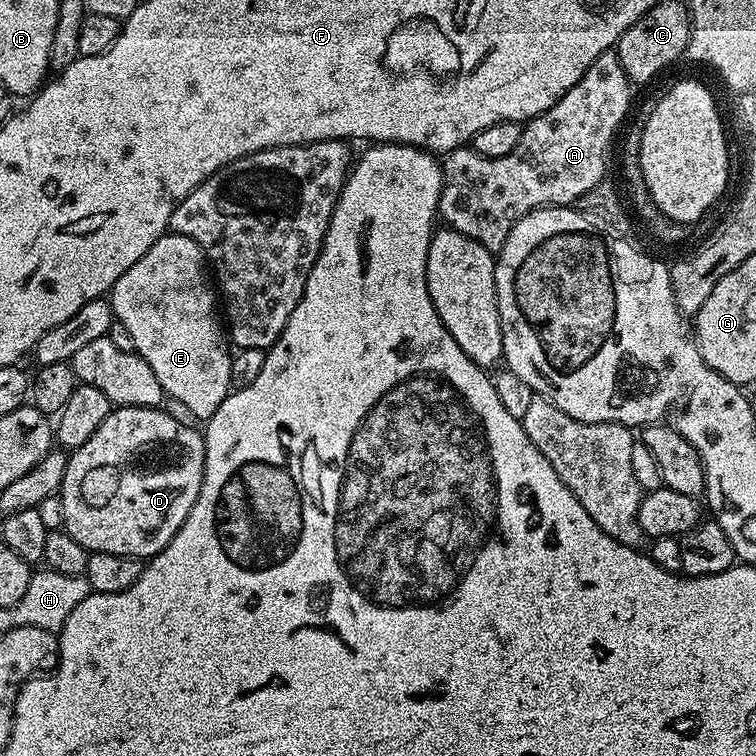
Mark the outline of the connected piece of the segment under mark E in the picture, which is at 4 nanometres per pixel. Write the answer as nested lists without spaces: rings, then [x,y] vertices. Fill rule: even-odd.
[[[166,234],[114,282],[110,293],[112,315],[134,338],[136,355],[141,356],[154,370],[154,378],[162,386],[165,397],[177,400],[192,416],[197,416],[200,422],[207,420],[222,406],[222,402],[233,391],[232,357],[230,340],[218,311],[218,292],[210,279],[210,268],[204,259],[204,251],[198,242],[189,236]]]

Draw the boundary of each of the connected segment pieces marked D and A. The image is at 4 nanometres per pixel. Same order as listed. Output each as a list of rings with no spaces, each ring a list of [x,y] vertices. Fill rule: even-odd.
[[[129,404],[113,407],[106,422],[69,455],[58,493],[64,515],[62,528],[85,552],[151,558],[168,545],[182,522],[186,522],[202,490],[206,462],[204,434],[199,427],[191,428],[164,410],[160,406],[143,408]]]
[[[615,51],[603,52],[594,58],[590,70],[586,70],[586,74],[582,74],[582,78],[578,78],[578,82],[574,82],[574,86],[570,86],[570,90],[566,90],[566,94],[554,102],[554,106],[550,106],[550,110],[538,114],[523,125],[522,138],[518,138],[518,146],[514,146],[510,154],[502,154],[502,158],[486,158],[471,146],[455,148],[447,153],[442,160],[444,177],[439,219],[447,227],[466,234],[466,238],[474,238],[474,242],[486,246],[486,250],[495,254],[506,242],[510,230],[514,230],[516,223],[526,213],[536,208],[575,205],[579,196],[586,194],[586,190],[594,190],[594,186],[605,179],[604,163],[608,160],[608,147],[616,131],[618,136],[622,125],[629,119],[632,91],[634,85],[626,70],[622,70],[622,62],[616,57]]]

